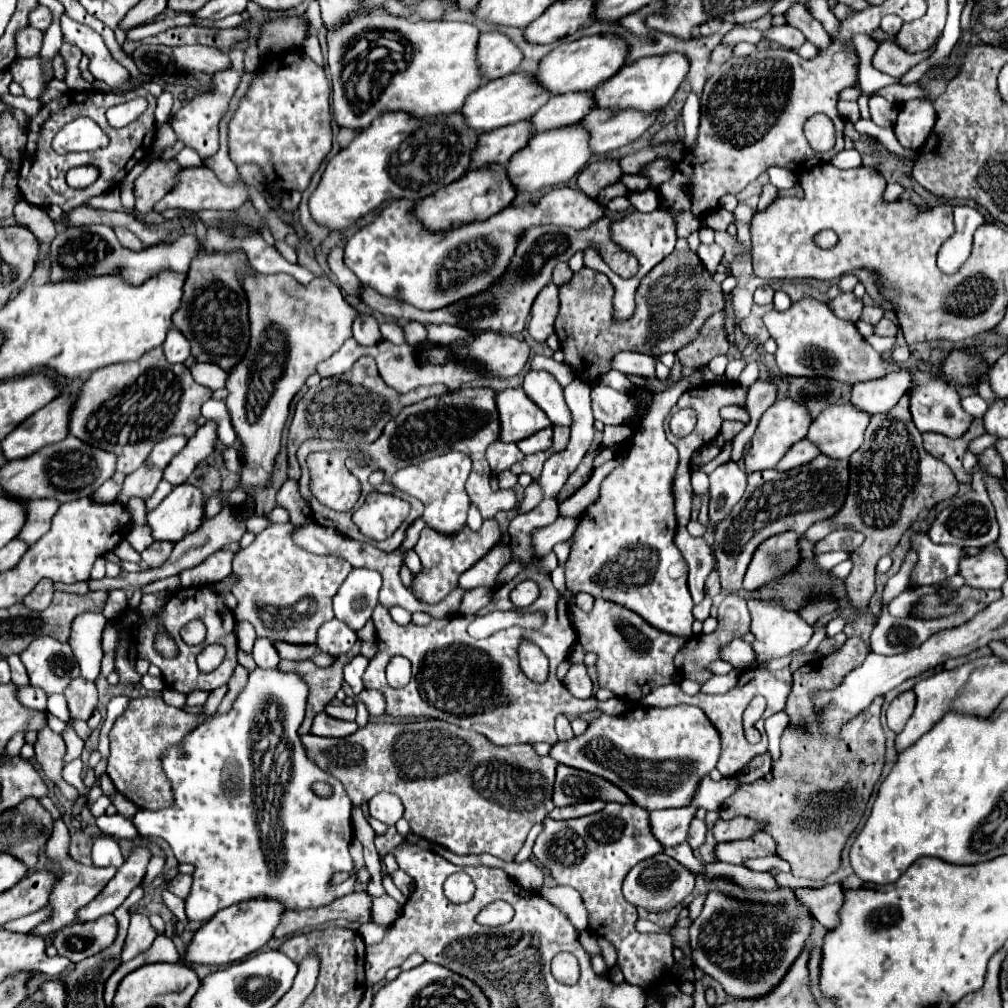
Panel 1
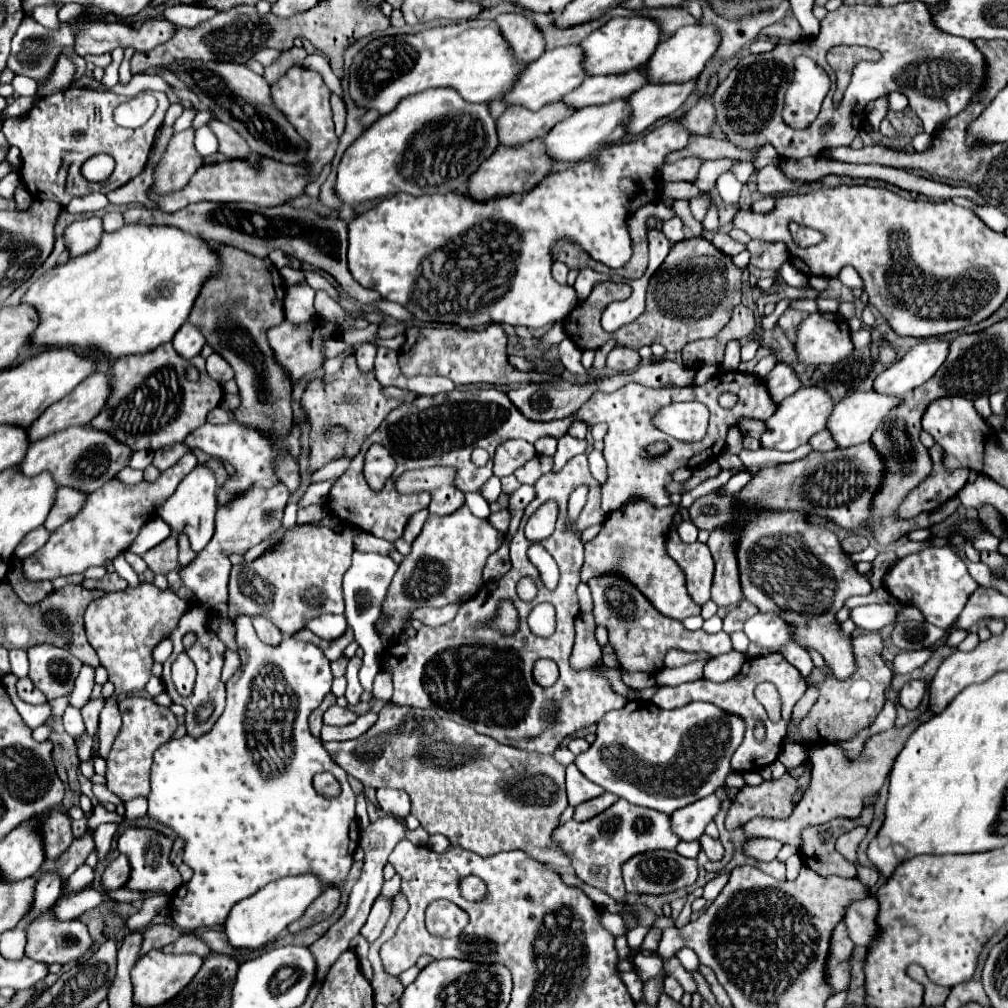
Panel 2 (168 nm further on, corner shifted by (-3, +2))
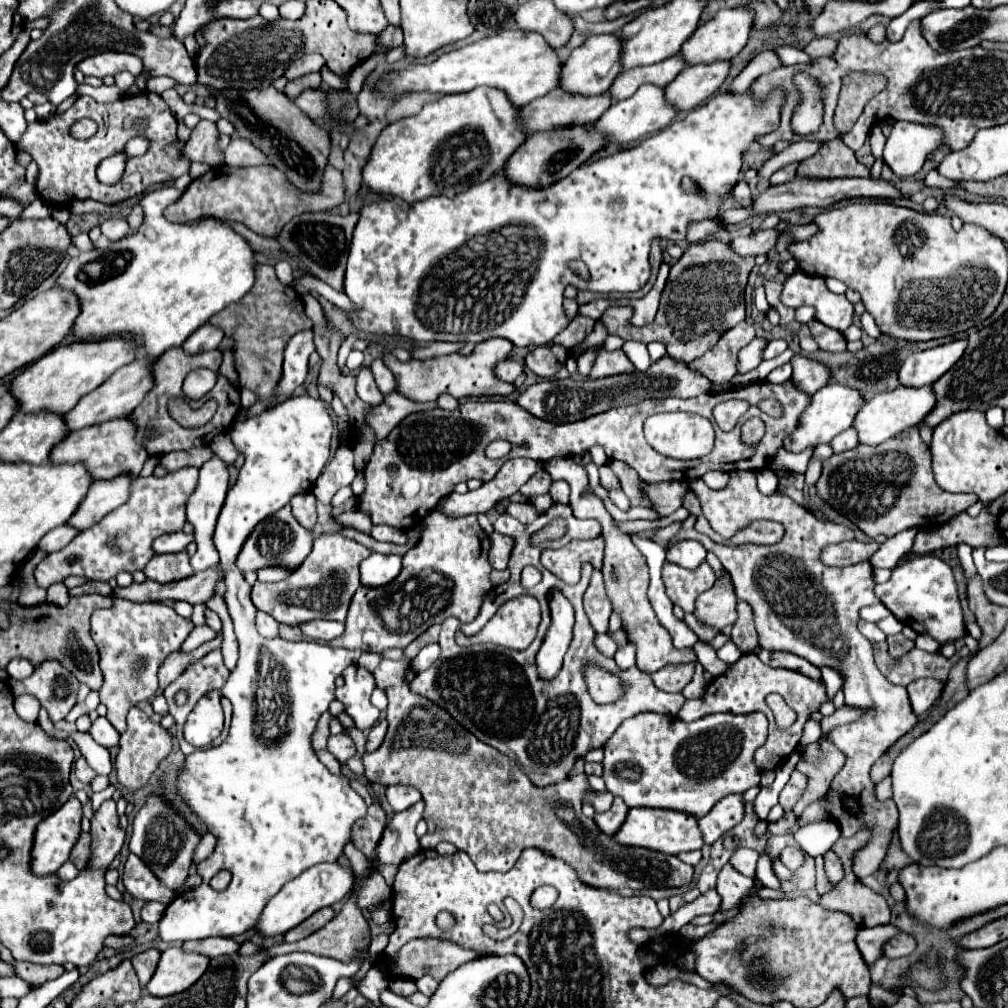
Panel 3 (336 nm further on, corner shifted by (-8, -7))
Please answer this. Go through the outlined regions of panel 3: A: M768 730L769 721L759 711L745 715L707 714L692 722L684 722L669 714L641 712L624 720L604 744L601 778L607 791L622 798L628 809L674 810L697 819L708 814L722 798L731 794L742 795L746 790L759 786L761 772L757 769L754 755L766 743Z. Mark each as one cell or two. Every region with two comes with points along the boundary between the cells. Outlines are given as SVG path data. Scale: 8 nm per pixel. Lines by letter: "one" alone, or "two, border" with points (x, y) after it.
A: one

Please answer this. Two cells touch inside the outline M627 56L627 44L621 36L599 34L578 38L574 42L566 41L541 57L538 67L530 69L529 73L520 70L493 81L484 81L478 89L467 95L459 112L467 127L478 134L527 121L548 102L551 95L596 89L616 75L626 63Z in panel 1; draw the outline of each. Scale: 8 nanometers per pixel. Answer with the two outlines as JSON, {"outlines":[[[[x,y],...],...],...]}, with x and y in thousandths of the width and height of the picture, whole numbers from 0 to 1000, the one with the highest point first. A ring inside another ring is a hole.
{"outlines":[[[[594,34],[573,38],[569,42],[560,42],[540,55],[534,61],[532,68],[526,68],[529,82],[543,88],[547,94],[560,94],[565,91],[586,91],[596,82],[611,74],[621,63],[622,44],[616,36]]],[[[516,69],[489,80],[480,80],[474,88],[463,94],[455,111],[459,114],[463,126],[477,133],[516,122],[516,120],[523,120],[544,101],[546,95],[543,88],[529,82],[524,70]]]]}

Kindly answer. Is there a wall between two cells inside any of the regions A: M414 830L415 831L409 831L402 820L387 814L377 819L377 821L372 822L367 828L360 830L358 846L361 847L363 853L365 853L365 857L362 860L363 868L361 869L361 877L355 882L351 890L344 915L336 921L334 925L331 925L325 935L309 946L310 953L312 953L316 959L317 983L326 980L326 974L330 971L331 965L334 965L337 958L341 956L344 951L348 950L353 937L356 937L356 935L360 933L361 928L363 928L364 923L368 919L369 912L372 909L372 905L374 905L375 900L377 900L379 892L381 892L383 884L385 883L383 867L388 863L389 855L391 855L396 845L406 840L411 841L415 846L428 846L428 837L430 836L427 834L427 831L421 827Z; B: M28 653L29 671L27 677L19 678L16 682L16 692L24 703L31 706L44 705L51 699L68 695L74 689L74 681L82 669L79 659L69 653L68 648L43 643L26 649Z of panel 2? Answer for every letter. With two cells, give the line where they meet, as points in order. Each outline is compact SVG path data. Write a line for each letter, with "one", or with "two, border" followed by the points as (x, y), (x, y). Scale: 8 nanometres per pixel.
A: one
B: two, border (26, 677), (42, 693), (47, 701)

